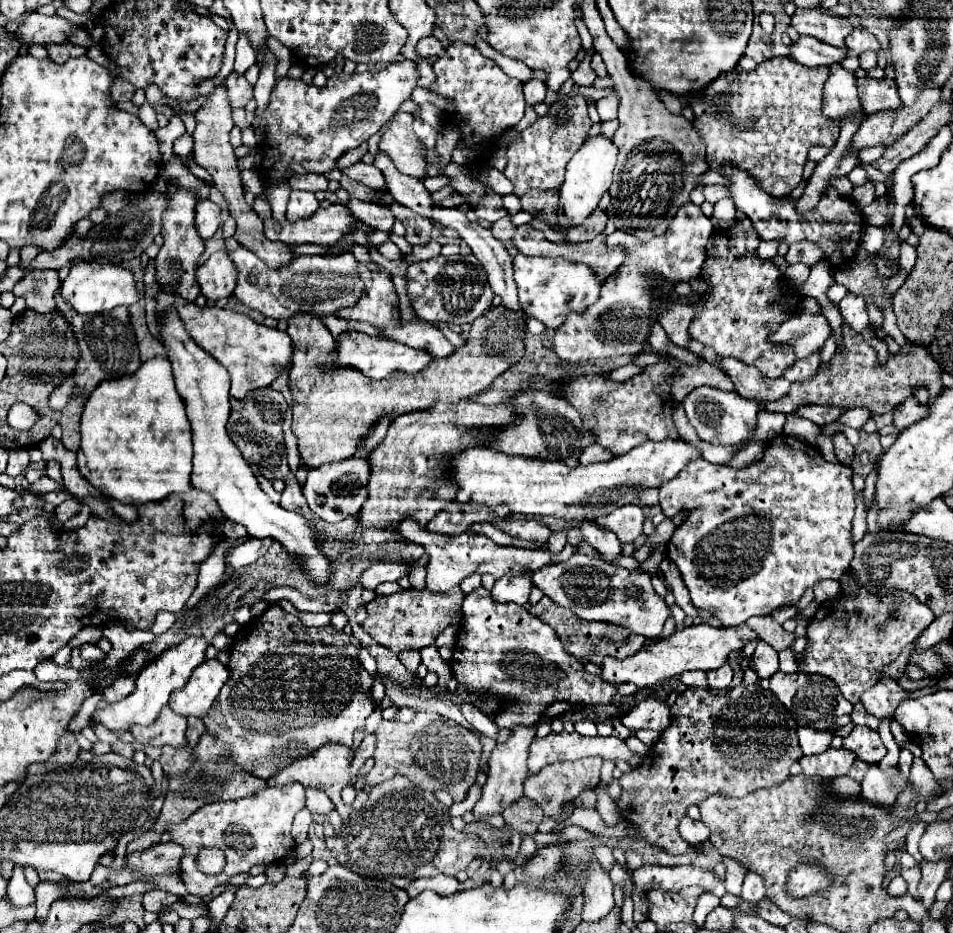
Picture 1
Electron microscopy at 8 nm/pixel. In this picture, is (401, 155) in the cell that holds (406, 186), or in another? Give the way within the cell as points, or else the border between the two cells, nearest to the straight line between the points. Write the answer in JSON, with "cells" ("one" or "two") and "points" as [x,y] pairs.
{"cells":"two","points":[[379,150],[389,154],[395,166],[403,174],[408,174],[424,181]]}

